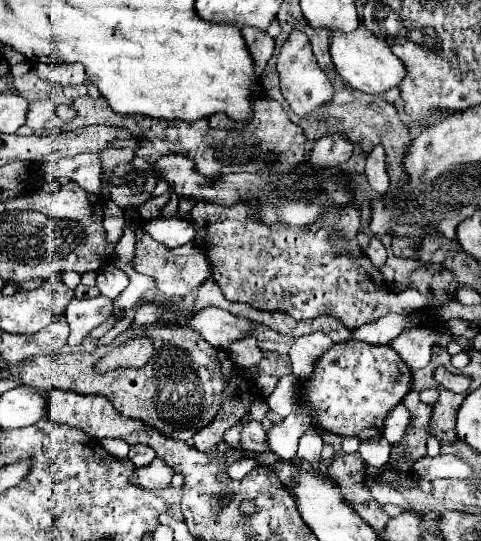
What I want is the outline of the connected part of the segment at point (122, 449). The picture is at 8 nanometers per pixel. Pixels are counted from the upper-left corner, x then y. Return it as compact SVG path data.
M102 439L100 441L102 447L110 453L110 455L116 455L116 459L124 459L128 457L128 451L130 451L130 445L122 439Z

